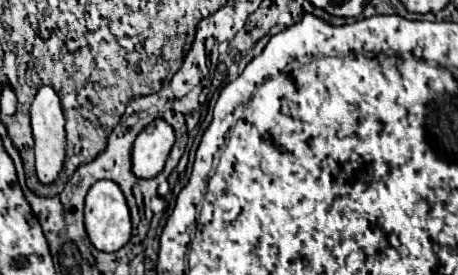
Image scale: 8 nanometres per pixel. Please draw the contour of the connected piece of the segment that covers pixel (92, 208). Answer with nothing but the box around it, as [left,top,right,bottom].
[85,180,131,252]

